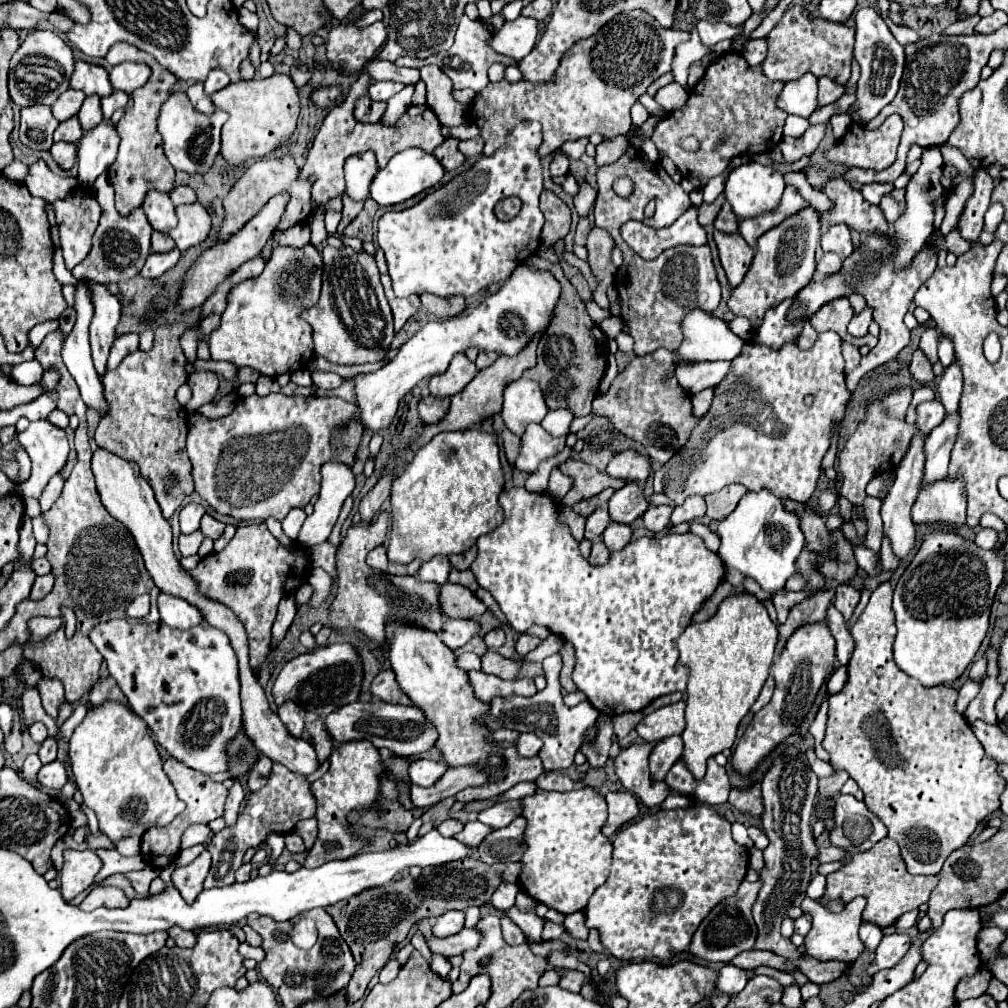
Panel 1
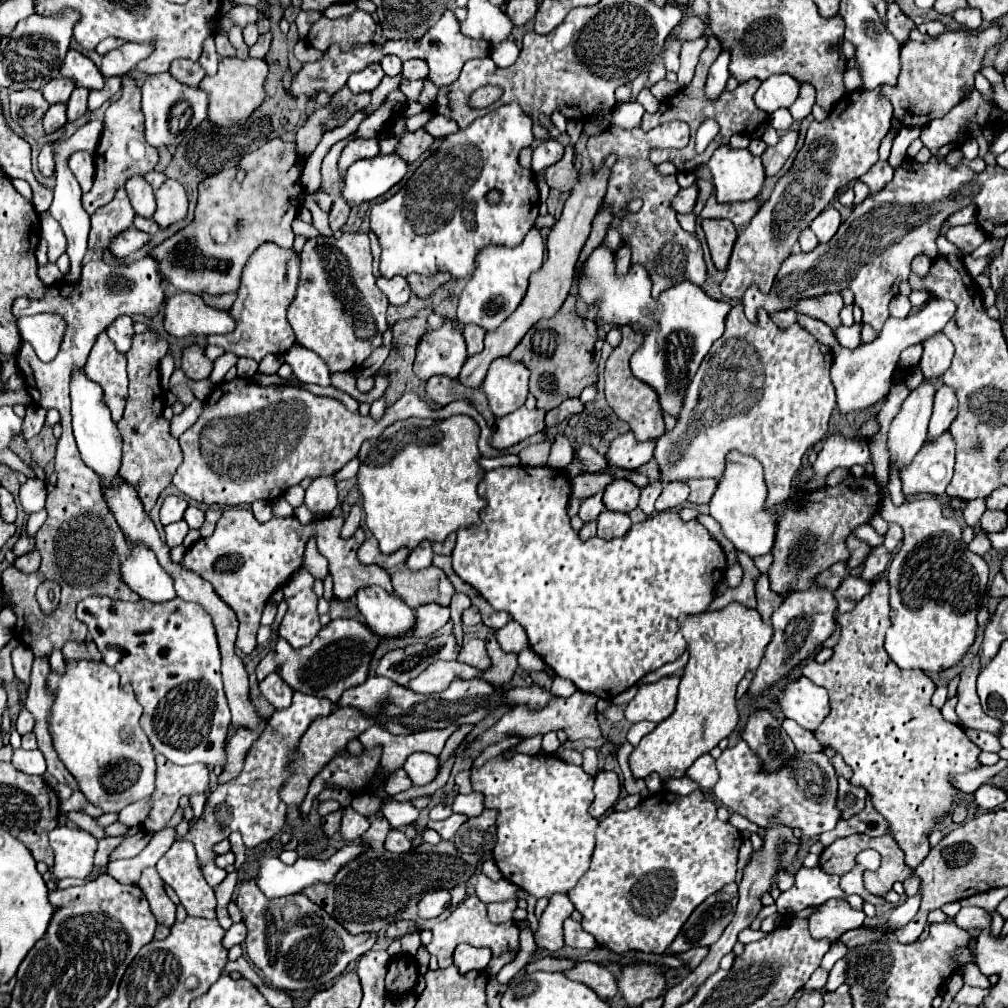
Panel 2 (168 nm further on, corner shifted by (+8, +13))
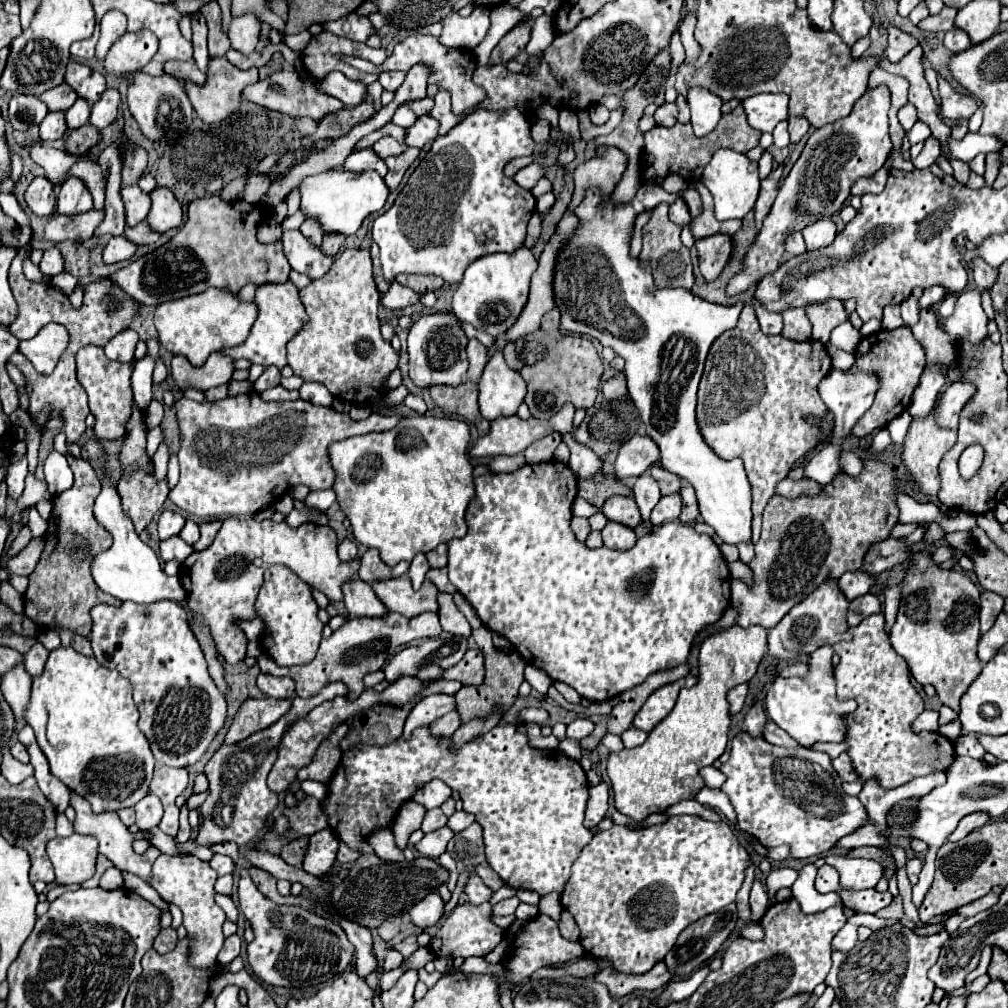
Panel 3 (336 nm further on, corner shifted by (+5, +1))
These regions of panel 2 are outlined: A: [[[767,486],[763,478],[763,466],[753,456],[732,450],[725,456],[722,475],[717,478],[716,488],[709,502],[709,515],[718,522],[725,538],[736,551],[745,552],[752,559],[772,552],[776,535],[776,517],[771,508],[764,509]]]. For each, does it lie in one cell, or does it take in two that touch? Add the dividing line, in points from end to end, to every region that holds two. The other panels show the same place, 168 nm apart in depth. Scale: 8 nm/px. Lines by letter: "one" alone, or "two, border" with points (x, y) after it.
A: one

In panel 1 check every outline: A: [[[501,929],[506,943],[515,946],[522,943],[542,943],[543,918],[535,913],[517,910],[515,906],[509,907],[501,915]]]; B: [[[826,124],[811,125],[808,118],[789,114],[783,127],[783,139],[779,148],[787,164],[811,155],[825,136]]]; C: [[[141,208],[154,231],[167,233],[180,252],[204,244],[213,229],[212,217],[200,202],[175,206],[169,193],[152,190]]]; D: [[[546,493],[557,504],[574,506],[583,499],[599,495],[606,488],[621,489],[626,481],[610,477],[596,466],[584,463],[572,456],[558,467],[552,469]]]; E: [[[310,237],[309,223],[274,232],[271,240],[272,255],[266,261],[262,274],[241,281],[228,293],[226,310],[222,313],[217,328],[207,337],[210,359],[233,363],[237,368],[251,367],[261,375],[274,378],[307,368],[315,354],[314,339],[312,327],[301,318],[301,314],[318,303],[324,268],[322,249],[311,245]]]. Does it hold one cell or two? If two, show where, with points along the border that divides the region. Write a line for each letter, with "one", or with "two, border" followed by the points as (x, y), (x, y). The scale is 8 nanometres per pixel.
A: two, border (503, 914), (506, 914), (521, 929), (526, 941)
B: two, border (811, 125), (797, 136), (783, 136)
C: two, border (176, 206), (177, 223), (168, 233)
D: two, border (559, 466), (559, 470), (572, 480), (562, 502)
E: two, border (308, 243), (299, 247), (279, 245), (273, 250)

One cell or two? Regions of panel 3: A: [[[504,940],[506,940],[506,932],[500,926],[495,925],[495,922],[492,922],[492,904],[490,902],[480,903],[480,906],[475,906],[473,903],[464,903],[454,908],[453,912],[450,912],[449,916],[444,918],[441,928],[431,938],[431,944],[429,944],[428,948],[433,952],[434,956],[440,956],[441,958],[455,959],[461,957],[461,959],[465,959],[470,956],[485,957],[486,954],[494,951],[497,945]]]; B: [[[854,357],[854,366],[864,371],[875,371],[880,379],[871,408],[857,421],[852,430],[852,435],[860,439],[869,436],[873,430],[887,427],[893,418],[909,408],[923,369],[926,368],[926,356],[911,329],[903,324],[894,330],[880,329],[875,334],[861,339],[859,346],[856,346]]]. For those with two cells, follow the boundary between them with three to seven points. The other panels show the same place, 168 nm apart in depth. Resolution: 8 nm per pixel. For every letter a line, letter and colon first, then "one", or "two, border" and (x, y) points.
A: one
B: one

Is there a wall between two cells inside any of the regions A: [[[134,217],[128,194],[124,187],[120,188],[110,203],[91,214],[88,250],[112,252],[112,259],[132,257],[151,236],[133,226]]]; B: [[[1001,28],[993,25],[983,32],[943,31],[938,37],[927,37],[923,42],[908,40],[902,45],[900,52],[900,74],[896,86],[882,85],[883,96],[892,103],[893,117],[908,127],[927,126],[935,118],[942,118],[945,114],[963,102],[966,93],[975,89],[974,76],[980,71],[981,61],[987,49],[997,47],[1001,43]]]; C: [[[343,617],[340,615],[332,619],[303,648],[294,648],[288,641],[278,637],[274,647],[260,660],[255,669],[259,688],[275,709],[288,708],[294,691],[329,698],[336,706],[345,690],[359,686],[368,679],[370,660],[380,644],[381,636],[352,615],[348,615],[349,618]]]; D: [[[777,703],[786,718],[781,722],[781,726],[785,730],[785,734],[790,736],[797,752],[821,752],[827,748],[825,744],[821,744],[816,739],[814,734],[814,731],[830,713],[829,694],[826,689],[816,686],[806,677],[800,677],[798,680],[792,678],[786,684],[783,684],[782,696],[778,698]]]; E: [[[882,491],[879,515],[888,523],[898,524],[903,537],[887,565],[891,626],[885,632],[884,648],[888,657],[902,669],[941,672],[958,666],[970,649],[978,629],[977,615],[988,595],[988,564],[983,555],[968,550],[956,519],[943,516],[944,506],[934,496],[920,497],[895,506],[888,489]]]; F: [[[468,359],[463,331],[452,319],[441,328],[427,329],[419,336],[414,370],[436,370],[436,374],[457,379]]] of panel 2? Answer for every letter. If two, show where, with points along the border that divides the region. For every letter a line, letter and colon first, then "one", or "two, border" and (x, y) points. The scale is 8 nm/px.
A: two, border (132, 226), (117, 233), (109, 241), (106, 247), (107, 251)
B: one
C: two, border (259, 681), (268, 673), (274, 671), (294, 690)
D: two, border (786, 719), (794, 720), (813, 731)
E: one
F: one

